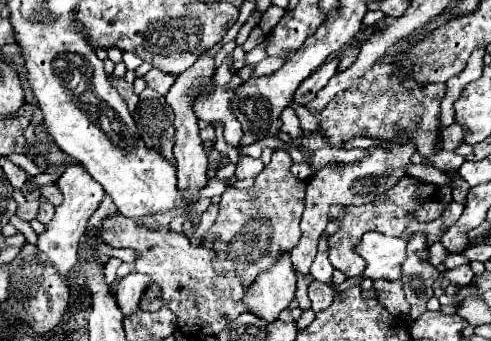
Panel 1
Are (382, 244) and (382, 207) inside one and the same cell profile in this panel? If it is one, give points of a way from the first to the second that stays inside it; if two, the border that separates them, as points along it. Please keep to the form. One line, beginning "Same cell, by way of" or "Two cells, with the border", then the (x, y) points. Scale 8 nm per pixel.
Two cells, with the border (362, 275), (365, 269), (365, 261), (363, 257), (360, 257), (359, 253), (355, 252), (355, 248), (360, 244), (361, 238), (369, 232), (388, 235)

